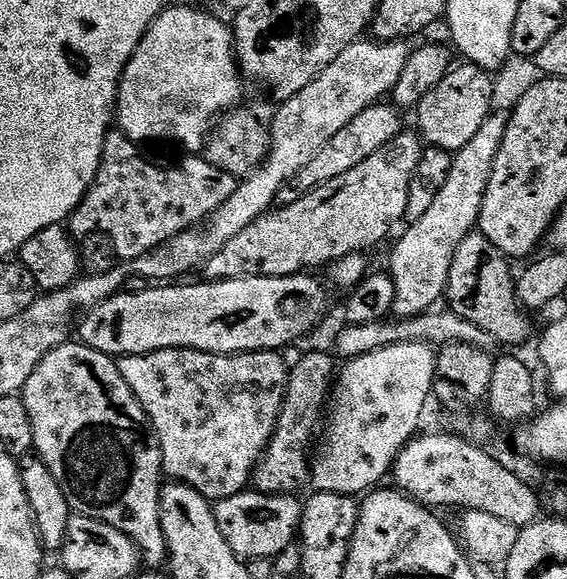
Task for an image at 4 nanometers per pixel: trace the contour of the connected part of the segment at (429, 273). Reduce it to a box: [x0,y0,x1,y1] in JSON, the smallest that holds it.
[388,113,510,319]

